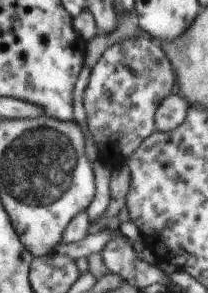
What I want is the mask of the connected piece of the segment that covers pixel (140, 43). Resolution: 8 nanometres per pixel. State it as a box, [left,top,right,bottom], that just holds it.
[84,37,175,159]

